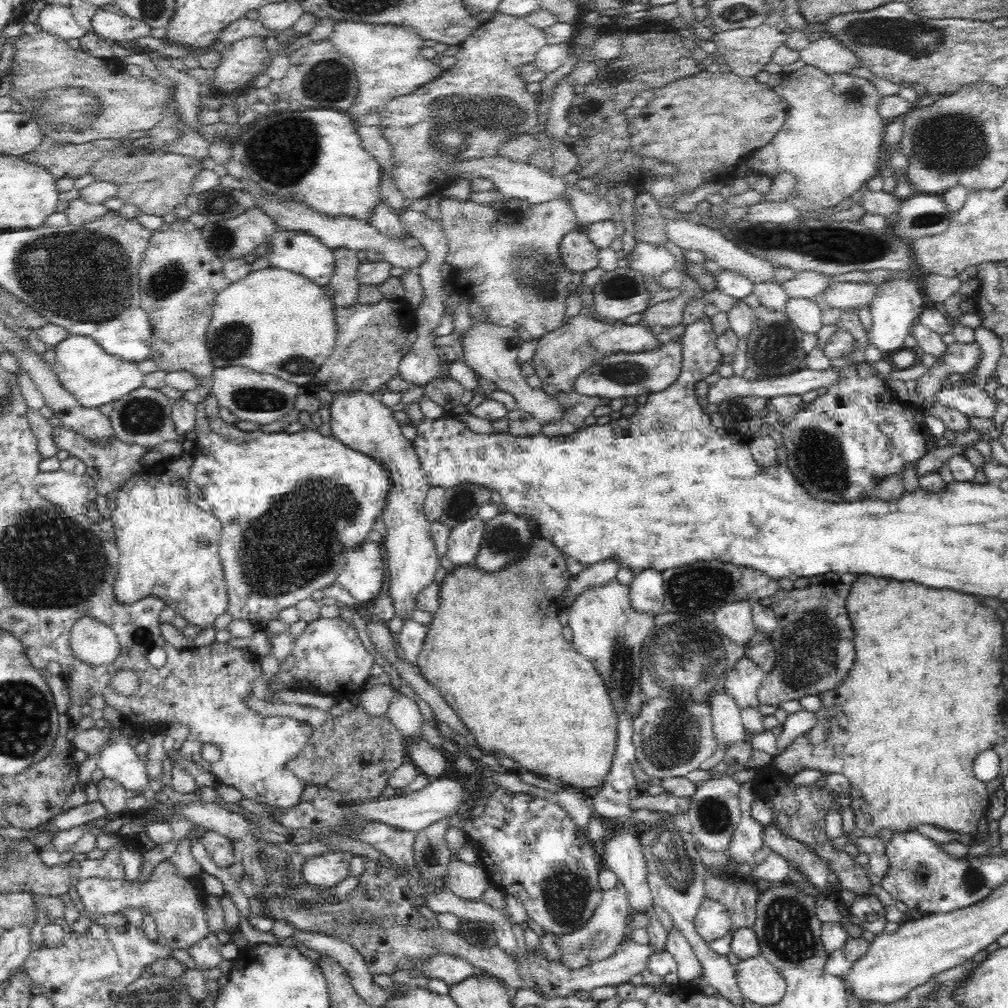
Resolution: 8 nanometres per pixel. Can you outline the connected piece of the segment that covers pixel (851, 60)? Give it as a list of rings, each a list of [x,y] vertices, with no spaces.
[[[830,35],[810,41],[806,48],[799,52],[799,59],[806,65],[812,65],[828,73],[849,73],[859,66],[856,55]]]

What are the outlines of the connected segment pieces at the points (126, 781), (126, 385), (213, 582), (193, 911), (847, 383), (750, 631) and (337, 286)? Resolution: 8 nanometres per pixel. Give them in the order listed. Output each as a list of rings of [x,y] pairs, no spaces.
[[[125,740],[104,746],[99,752],[97,764],[104,777],[119,782],[126,790],[149,790],[146,766],[139,760],[135,748]]]
[[[68,336],[54,348],[56,351],[53,369],[64,390],[74,396],[84,408],[100,408],[102,404],[122,398],[142,387],[145,374],[137,363],[129,363],[108,355],[88,336]]]
[[[189,450],[185,451],[179,457],[173,457],[158,461],[154,465],[148,466],[146,470],[130,477],[127,483],[122,486],[118,495],[116,496],[116,507],[111,510],[110,520],[114,526],[114,533],[112,536],[115,539],[116,546],[119,548],[119,569],[116,575],[116,580],[113,586],[115,592],[115,599],[120,604],[132,604],[136,600],[140,600],[145,596],[156,596],[164,601],[166,605],[172,607],[176,614],[183,616],[189,624],[199,626],[201,630],[213,626],[214,620],[225,613],[225,609],[228,608],[228,591],[227,584],[225,582],[222,565],[220,562],[218,546],[220,546],[220,537],[222,532],[222,523],[212,513],[200,510],[198,506],[192,504],[189,501],[188,495],[188,477],[189,470],[192,466],[193,458]]]
[[[166,858],[151,870],[143,883],[140,883],[141,878],[126,881],[124,877],[118,880],[90,877],[78,882],[77,891],[86,913],[90,912],[94,916],[116,916],[122,908],[131,906],[152,915],[157,933],[166,938],[171,949],[187,950],[211,933],[204,913],[205,902],[202,901],[200,889],[193,884],[193,878],[178,878],[174,867]]]
[[[860,363],[856,370],[852,366],[844,368],[842,380],[834,381],[827,388],[828,394],[818,395],[810,403],[802,403],[801,409],[788,417],[781,429],[783,446],[787,450],[787,465],[800,484],[818,500],[842,502],[842,500],[868,499],[874,494],[876,487],[885,476],[900,474],[906,462],[916,464],[916,461],[929,450],[937,449],[944,442],[933,437],[924,423],[922,406],[915,406],[910,401],[899,401],[892,392],[876,378],[876,368],[868,363]]]
[[[750,602],[724,603],[714,612],[713,621],[724,635],[738,645],[745,646],[757,631],[757,626],[752,618]]]
[[[345,247],[336,248],[333,252],[336,266],[329,285],[334,290],[334,304],[338,307],[355,305],[361,286],[357,282],[357,269],[361,263],[357,252]]]

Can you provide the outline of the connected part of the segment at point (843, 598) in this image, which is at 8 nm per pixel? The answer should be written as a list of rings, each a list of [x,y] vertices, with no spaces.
[[[824,581],[804,588],[794,587],[791,590],[779,588],[776,594],[768,596],[767,599],[757,600],[758,604],[770,607],[779,620],[779,626],[772,632],[770,638],[776,652],[776,666],[767,673],[760,685],[757,698],[761,704],[778,708],[781,702],[798,701],[804,696],[820,696],[822,692],[838,688],[842,680],[846,679],[855,659],[854,630],[847,613],[847,596],[850,587],[850,584],[842,582]]]

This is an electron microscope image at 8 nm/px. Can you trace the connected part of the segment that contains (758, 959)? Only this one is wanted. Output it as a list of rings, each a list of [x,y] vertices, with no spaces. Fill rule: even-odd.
[[[761,952],[751,959],[739,961],[735,966],[736,978],[744,998],[763,1007],[778,1004],[785,995],[787,986],[785,978],[776,968]]]

